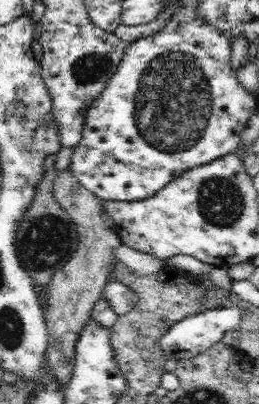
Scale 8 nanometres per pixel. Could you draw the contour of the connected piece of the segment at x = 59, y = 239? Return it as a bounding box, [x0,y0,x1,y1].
[16,154,79,286]

